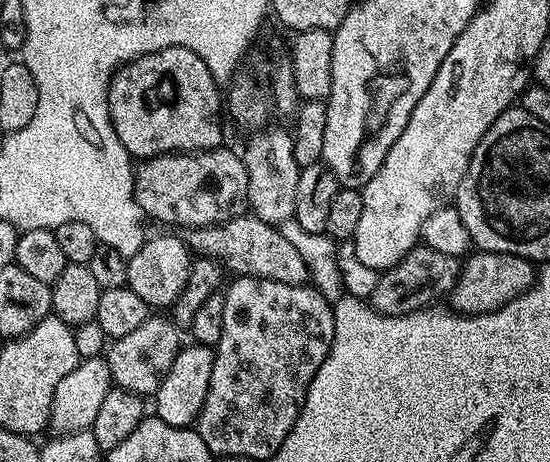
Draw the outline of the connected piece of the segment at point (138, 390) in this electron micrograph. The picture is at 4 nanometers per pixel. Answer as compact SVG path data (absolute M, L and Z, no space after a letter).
M164 315L147 316L145 322L136 326L136 330L132 330L132 334L124 334L124 338L113 341L104 353L111 381L117 387L135 392L137 396L143 398L153 397L162 387L164 378L169 374L180 347L178 325L173 319L166 317L165 320L162 316Z

